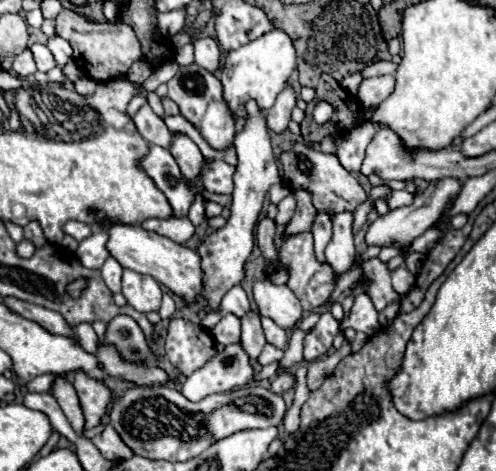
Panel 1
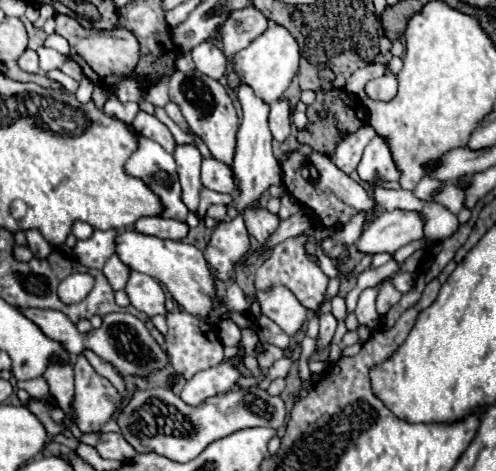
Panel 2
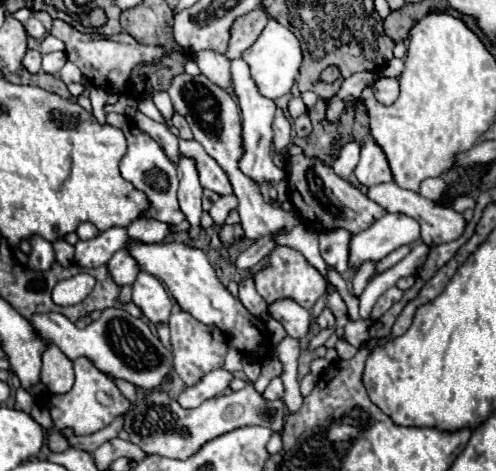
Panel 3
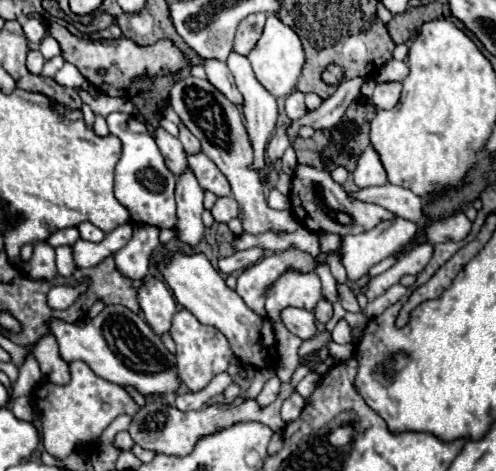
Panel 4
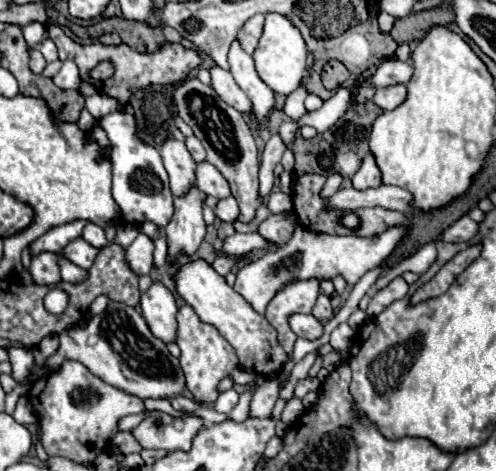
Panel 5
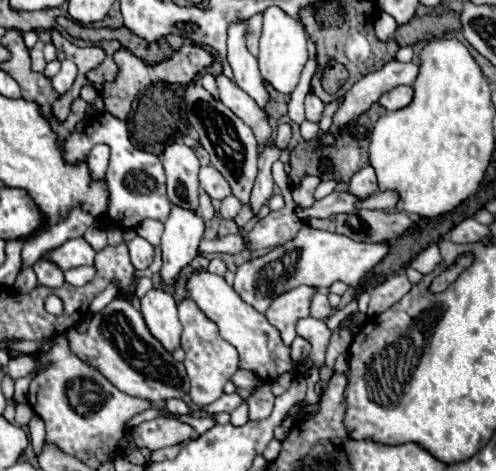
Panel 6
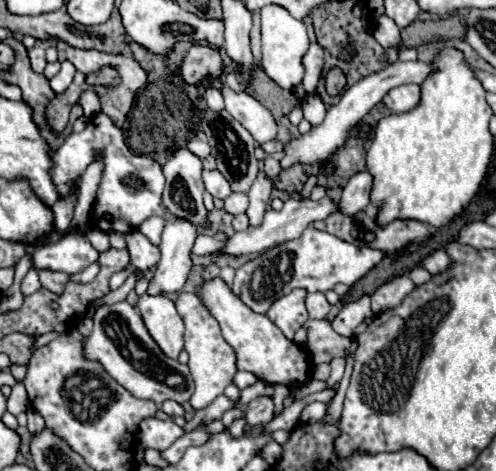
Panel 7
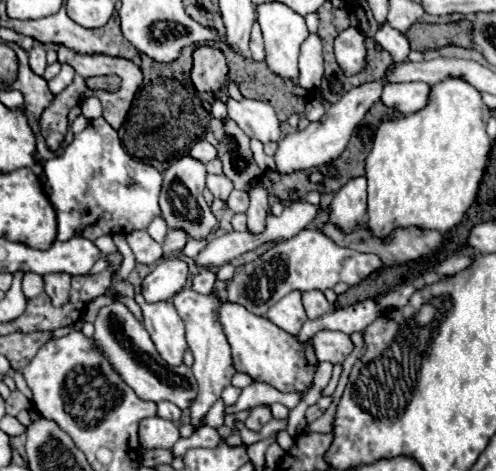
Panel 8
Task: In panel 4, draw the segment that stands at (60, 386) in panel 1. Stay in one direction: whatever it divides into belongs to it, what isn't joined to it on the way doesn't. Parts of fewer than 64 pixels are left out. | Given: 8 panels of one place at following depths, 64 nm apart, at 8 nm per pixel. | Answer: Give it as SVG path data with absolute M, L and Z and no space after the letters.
M52 334L42 336L36 344L34 344L34 356L40 364L42 370L42 378L46 382L54 382L54 384L68 384L70 380L70 372L68 372L68 362L60 356L58 352L58 344L54 340Z

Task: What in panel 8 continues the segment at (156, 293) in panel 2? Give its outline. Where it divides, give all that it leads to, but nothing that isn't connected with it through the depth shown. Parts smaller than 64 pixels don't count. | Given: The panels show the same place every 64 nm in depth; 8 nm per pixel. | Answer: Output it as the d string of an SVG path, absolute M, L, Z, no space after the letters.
M136 294L134 298L144 316L144 328L148 330L152 342L156 344L156 350L160 356L170 364L178 366L182 364L182 354L186 350L184 340L184 322L178 316L174 304L170 300L166 302L146 302L142 294Z

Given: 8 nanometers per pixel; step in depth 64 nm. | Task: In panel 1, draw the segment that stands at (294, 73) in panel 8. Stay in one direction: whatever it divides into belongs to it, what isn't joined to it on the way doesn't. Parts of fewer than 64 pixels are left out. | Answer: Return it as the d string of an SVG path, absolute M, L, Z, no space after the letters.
M276 28L232 52L226 52L220 68L220 82L224 86L224 100L232 116L246 120L248 100L256 100L256 104L264 112L272 108L276 96L288 82L294 68L296 68L296 52L294 52L292 40L282 30L276 30Z

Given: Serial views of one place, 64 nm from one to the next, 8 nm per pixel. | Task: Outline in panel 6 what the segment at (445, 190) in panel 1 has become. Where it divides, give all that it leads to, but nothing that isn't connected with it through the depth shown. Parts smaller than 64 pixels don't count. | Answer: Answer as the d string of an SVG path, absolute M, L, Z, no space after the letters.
M304 226L296 234L296 238L292 238L288 244L276 246L260 258L244 262L236 272L234 290L240 294L244 302L248 302L250 306L254 306L258 312L264 314L276 296L300 284L314 288L330 288L332 282L342 280L348 286L356 288L374 270L374 266L388 254L388 250L390 244L364 244L342 234L332 234Z

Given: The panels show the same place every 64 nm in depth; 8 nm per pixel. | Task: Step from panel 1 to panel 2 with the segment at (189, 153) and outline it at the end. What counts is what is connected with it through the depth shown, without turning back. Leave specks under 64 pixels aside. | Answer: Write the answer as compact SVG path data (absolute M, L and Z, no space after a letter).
M178 144L174 150L174 160L178 164L178 176L182 184L182 200L190 210L198 208L198 194L202 188L200 182L200 162L202 156L192 144Z

